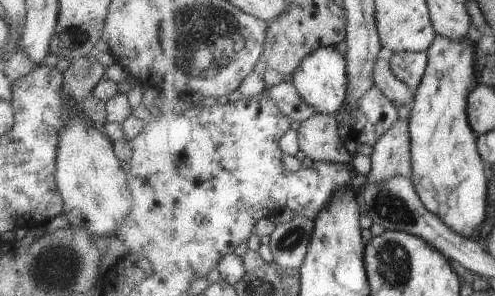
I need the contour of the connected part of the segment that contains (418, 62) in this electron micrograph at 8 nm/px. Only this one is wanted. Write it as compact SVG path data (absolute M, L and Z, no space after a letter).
M426 51L395 53L390 57L394 75L412 89L419 87L427 72L428 62L429 57Z

